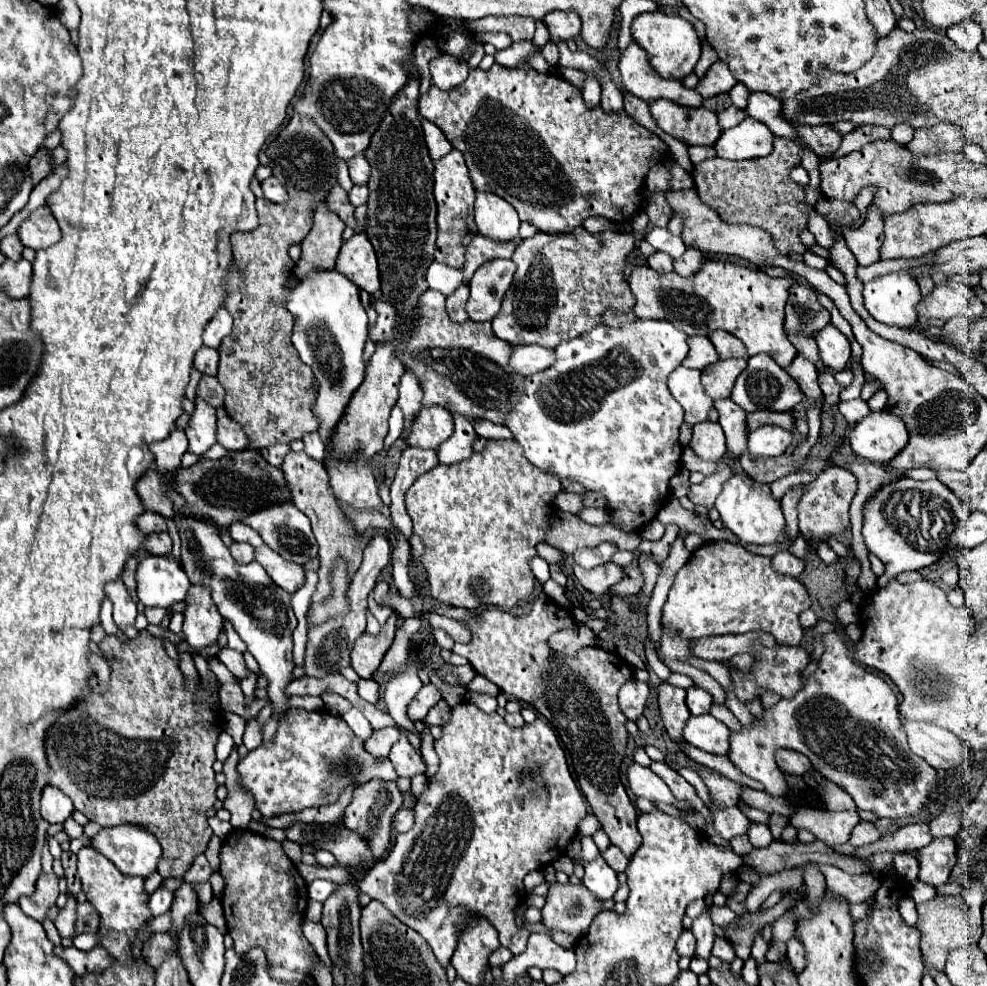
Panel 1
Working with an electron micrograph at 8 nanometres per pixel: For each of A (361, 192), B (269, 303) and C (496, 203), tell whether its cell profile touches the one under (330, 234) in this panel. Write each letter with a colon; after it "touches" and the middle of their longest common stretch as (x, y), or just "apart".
A: apart
B: touches (312, 220)
C: apart

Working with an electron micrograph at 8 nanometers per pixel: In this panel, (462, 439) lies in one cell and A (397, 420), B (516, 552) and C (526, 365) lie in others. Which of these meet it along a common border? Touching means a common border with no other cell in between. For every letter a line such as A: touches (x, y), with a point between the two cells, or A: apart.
A: apart
B: touches (457, 462)
C: apart

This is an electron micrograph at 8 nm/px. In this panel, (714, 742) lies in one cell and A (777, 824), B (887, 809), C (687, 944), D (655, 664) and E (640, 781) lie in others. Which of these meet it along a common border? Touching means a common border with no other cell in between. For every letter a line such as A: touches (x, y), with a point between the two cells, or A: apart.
A: apart
B: touches (728, 743)
C: apart
D: apart
E: apart

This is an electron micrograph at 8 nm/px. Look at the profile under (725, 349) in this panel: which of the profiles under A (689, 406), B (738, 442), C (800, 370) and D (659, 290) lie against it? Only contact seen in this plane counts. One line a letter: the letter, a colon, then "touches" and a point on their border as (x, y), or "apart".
A: apart
B: apart
C: apart
D: touches (733, 335)

